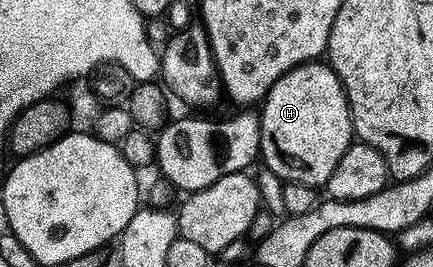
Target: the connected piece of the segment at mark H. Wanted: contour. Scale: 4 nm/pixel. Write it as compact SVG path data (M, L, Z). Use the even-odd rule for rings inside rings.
M320 61L310 62L308 66L295 68L283 76L271 88L266 96L261 117L261 151L260 157L271 172L275 172L286 184L298 183L306 187L308 182L320 182L323 188L328 187L331 176L335 176L335 168L339 168L339 160L343 160L341 150L348 152L345 142L354 145L353 113L349 111L349 97L345 94L345 86L332 66Z

